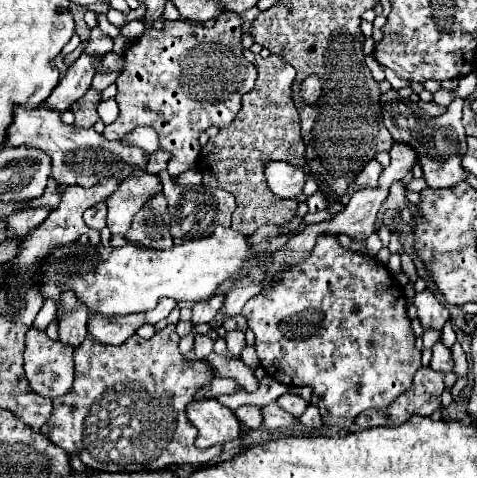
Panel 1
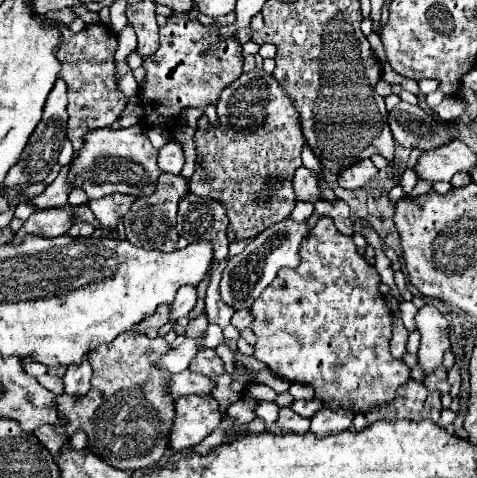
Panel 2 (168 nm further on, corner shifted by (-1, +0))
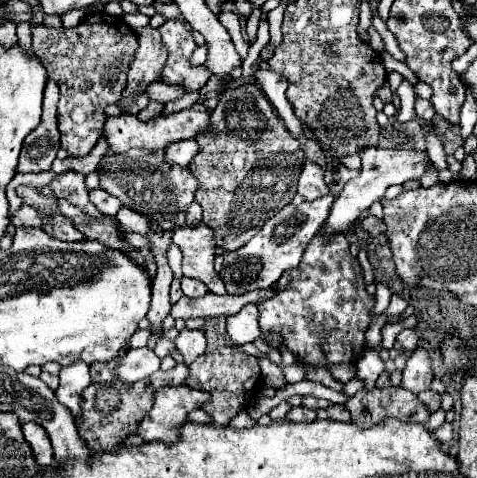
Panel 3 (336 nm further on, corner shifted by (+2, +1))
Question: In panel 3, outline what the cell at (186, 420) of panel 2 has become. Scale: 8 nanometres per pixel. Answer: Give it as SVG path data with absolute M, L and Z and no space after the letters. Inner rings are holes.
M187 385L181 387L161 387L157 395L153 395L153 407L141 419L137 435L143 441L177 441L179 427L187 421L187 415L193 409L199 409L209 395L205 391L191 389Z

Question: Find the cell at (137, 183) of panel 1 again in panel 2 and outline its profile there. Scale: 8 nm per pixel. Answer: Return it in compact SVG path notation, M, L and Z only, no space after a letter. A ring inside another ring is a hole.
M112 194L112 196L102 196L98 200L90 200L90 210L94 212L96 220L100 222L100 228L104 232L104 238L112 238L116 224L120 222L120 218L130 210L132 202L136 198L128 196L128 194Z

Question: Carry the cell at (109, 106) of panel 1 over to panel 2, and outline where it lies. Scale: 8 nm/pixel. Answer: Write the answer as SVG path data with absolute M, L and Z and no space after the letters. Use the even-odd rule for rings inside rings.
M128 72L128 74L120 80L118 88L120 88L120 94L124 94L126 98L134 98L134 96L138 94L138 82L134 80L132 72Z

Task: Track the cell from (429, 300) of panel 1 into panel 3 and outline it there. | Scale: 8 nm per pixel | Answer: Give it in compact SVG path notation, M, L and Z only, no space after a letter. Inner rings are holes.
M417 349L403 367L403 379L399 387L405 387L413 391L415 395L421 391L427 391L431 387L433 375L431 375L431 361L425 349Z

